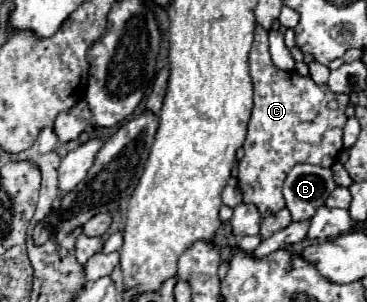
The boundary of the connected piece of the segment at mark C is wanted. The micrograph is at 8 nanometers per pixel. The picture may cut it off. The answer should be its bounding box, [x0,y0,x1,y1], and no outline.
[239,26,349,218]

